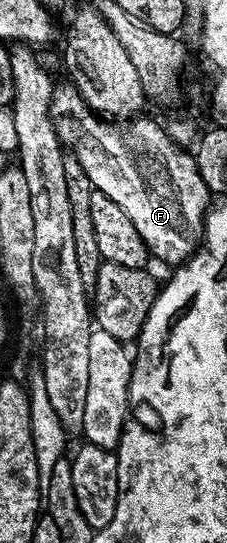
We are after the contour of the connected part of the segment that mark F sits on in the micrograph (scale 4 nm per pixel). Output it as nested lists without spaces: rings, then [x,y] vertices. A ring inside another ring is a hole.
[[[94,114],[90,119],[53,119],[53,125],[54,125],[54,129],[56,129],[57,133],[58,133],[58,137],[61,140],[62,144],[68,145],[69,147],[70,147],[70,145],[73,147],[78,147],[78,149],[77,148],[73,148],[73,149],[76,149],[75,154],[77,156],[77,159],[80,160],[81,164],[83,165],[85,172],[87,173],[87,177],[90,179],[91,182],[93,182],[94,188],[96,188],[96,190],[98,190],[98,191],[101,191],[107,197],[111,197],[111,201],[115,201],[119,205],[119,209],[123,209],[123,213],[127,213],[127,217],[131,217],[131,221],[135,221],[135,229],[139,229],[139,237],[143,237],[143,241],[145,242],[145,244],[148,245],[150,256],[152,256],[152,258],[154,260],[162,259],[162,261],[165,263],[173,263],[172,265],[180,265],[180,264],[184,263],[185,260],[188,259],[189,256],[192,255],[194,251],[197,250],[199,244],[202,242],[202,239],[203,239],[203,236],[205,233],[205,217],[211,206],[211,195],[208,190],[201,189],[201,188],[205,187],[205,182],[203,181],[203,177],[199,177],[199,173],[197,172],[196,158],[194,158],[194,156],[192,154],[190,154],[190,152],[188,155],[188,153],[185,152],[188,150],[186,150],[186,148],[184,146],[174,143],[172,137],[169,135],[168,130],[166,130],[166,128],[164,126],[162,126],[162,124],[160,127],[160,125],[157,124],[155,120],[143,119],[143,118],[144,117],[130,118],[128,120],[128,122],[126,122],[124,124],[124,125],[126,125],[126,127],[123,129],[121,129],[121,128],[118,129],[116,126],[110,125],[108,122],[106,122],[106,120],[104,118],[98,117],[96,114]],[[95,137],[97,137],[97,139],[99,139],[99,141],[101,141],[101,143],[105,143],[105,149],[107,149],[107,151],[97,151],[97,147],[95,147]],[[189,187],[198,187],[199,189],[201,189],[201,192],[198,193],[197,200],[195,200],[194,203],[192,203],[192,201],[189,200]]]

